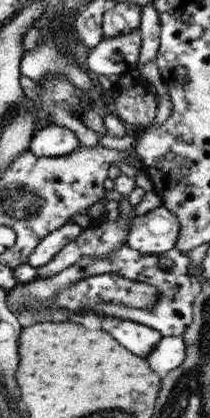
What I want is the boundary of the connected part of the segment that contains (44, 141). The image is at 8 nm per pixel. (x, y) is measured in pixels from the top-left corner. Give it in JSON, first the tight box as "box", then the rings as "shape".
{"box":[29,125,81,156],"shape":[[[49,125],[35,132],[29,150],[36,156],[66,156],[81,145],[72,129]]]}

